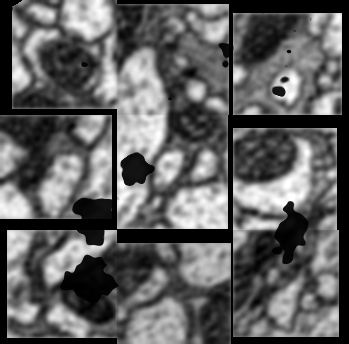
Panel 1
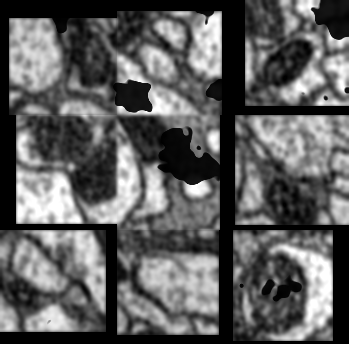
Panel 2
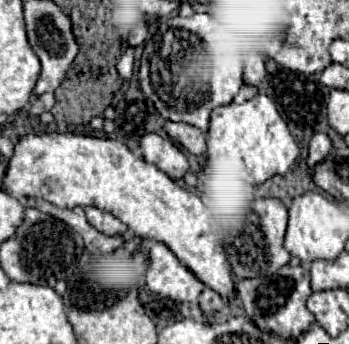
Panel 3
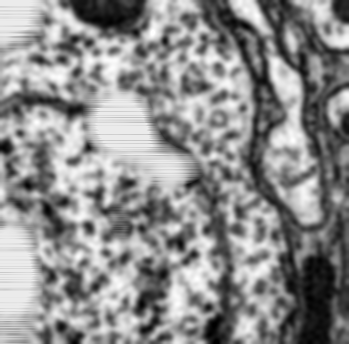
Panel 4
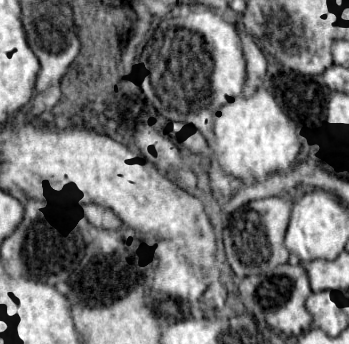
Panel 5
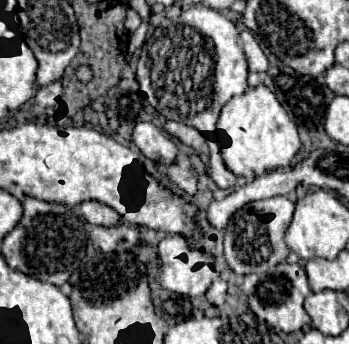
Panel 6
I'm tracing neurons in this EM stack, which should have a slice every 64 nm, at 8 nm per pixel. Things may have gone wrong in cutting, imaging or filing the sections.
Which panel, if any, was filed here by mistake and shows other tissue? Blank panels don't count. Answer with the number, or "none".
4

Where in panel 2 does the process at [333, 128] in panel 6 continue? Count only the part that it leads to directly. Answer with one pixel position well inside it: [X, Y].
[348, 217]

